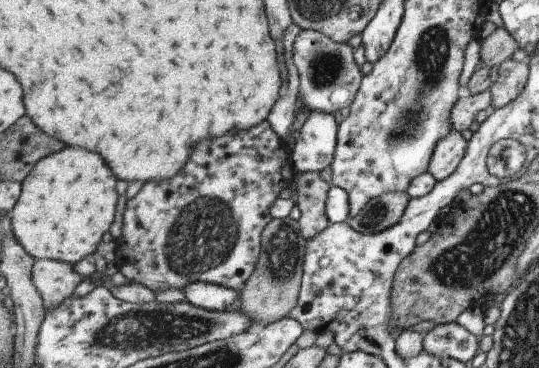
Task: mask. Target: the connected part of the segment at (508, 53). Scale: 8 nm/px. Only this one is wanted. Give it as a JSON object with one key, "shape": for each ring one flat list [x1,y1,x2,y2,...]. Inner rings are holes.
{"shape":[[504,27,497,28,481,43,481,60,483,68,499,67,510,60,520,49,510,32]]}

